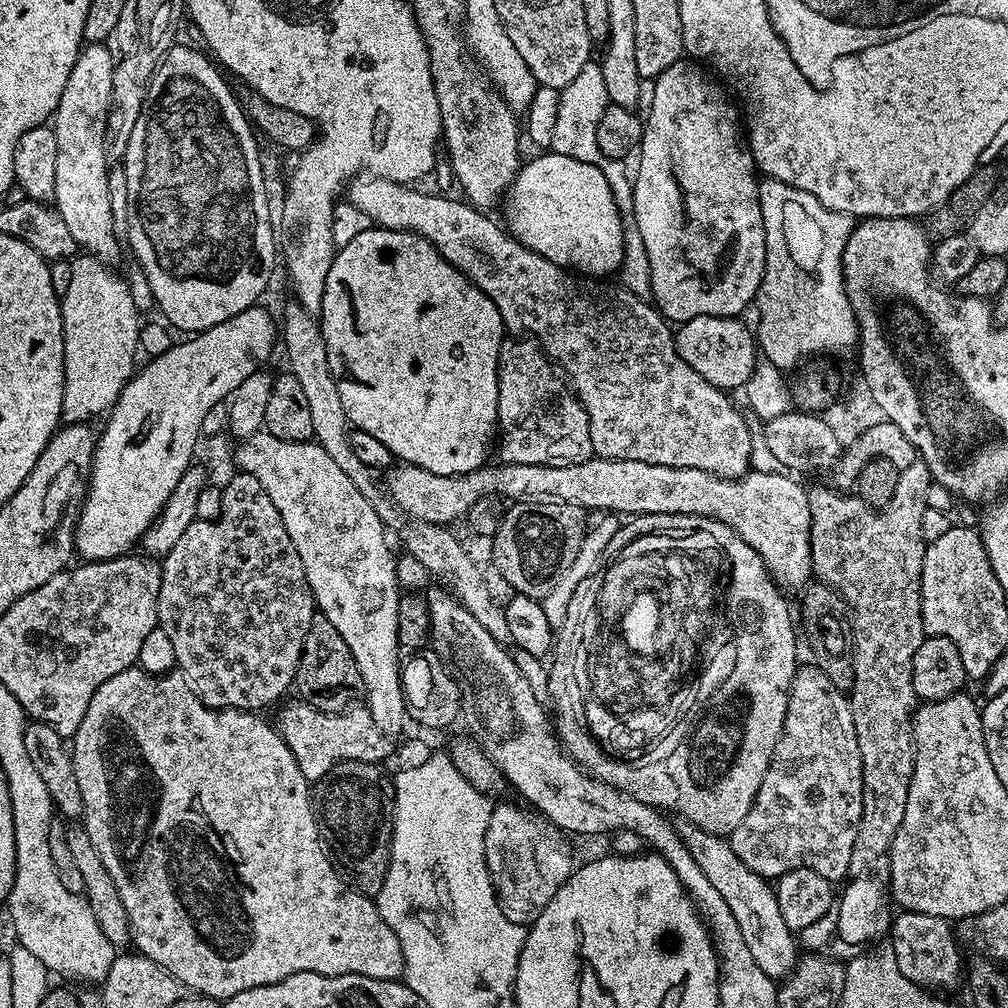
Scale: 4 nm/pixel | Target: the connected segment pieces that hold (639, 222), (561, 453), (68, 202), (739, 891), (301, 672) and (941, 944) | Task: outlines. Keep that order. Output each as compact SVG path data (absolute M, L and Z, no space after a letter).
M681 58L674 62L665 72L656 77L652 88L652 105L648 108L648 116L644 120L644 133L638 149L640 161L634 168L632 197L634 198L634 218L638 234L642 234L642 242L646 242L646 258L650 258L650 286L655 307L660 309L661 316L669 322L693 320L699 316L734 316L739 317L744 307L751 305L756 298L756 291L764 277L766 266L766 230L762 222L762 206L760 205L760 186L758 169L751 150L748 149L745 129L742 127L742 116L728 96L703 72L699 63L689 62Z
M516 338L500 347L498 362L498 452L506 464L570 466L593 459L588 411L576 398L547 352L531 338Z
M107 43L102 44L89 44L81 47L80 56L74 62L74 70L70 70L70 78L66 78L66 90L62 90L62 98L58 102L56 107L56 115L54 117L54 127L56 130L56 137L58 138L58 167L56 171L56 177L54 178L54 207L56 212L62 218L62 222L66 222L66 227L70 230L70 234L74 237L74 242L85 253L91 254L96 257L97 260L105 262L113 262L120 256L120 242L122 246L122 240L116 237L116 231L118 231L118 225L114 214L112 213L112 203L110 202L110 182L108 181L108 169L110 167L110 157L108 154L108 115L110 114L110 102L112 101L112 91L114 90L114 70L116 69L116 60L114 59L114 52Z
M687 822L681 823L678 831L686 850L694 854L694 862L698 862L702 874L710 878L710 883L726 900L726 906L730 906L746 946L754 962L758 962L762 974L775 981L787 976L798 959L798 940L782 919L782 910L778 910L775 887L765 877L754 874L754 870L750 870L750 866L746 866L746 862L734 854L731 843L725 837L715 836Z
M319 614L313 615L310 630L306 630L306 642L302 646L294 688L300 691L299 699L303 703L314 706L320 712L342 712L363 697L362 674L358 674L350 646L342 642L342 634L338 634L338 630L334 630L334 626L330 626L330 622Z
M901 911L899 915L900 917L897 920L895 917L890 924L890 929L892 928L890 947L896 956L898 970L902 970L902 974L910 978L910 982L925 990L952 988L959 980L961 983L962 964L960 968L960 952L956 949L957 937L954 935L953 925L930 914Z

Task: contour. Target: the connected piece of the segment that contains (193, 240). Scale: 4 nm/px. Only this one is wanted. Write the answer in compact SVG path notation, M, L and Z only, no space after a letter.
M173 46L170 51L165 54L164 60L156 67L156 73L154 78L150 82L148 87L148 93L144 99L144 105L142 106L142 114L138 114L138 122L134 126L133 132L130 133L130 142L126 146L126 154L122 161L122 167L126 174L126 194L128 195L128 223L126 225L126 231L128 231L128 240L126 236L126 242L132 246L132 252L136 255L139 271L146 274L146 278L150 282L150 290L152 291L152 299L160 308L164 311L163 319L167 321L173 329L179 330L181 328L184 334L195 334L197 332L204 332L207 328L213 328L218 326L218 322L226 322L230 318L234 318L238 314L242 314L242 310L253 307L257 303L256 300L264 291L268 288L268 283L272 280L272 271L276 268L276 236L278 240L278 232L272 229L272 218L274 222L274 212L272 216L272 208L268 205L268 188L264 185L264 168L260 165L260 148L256 145L257 133L254 131L253 125L250 123L247 116L244 115L244 109L240 107L240 101L237 100L235 91L230 87L226 81L220 77L221 69L217 67L215 63L203 51L199 52L196 48L180 48L181 46Z

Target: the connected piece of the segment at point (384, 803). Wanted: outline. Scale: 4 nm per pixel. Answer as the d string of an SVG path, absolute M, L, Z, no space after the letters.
M347 760L335 764L311 789L316 825L332 863L351 888L369 898L382 890L392 857L396 789L393 777L382 769L380 764Z

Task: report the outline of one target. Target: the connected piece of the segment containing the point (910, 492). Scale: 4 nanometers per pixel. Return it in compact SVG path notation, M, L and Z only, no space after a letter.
M917 458L913 464L907 464L905 468L900 469L898 486L894 489L894 498L890 498L890 502L885 508L872 508L865 500L860 499L859 496L855 494L844 496L848 494L841 494L832 486L829 486L829 488L809 487L807 489L810 514L812 515L812 571L817 581L829 584L830 587L835 588L841 598L848 603L854 637L852 645L854 686L850 693L850 703L852 705L852 717L854 718L854 730L858 739L859 754L862 757L862 818L859 820L857 837L854 838L848 875L844 880L844 884L847 886L842 894L843 899L841 902L839 899L838 905L833 907L833 912L837 915L838 936L842 939L845 947L861 947L860 944L869 936L871 928L874 928L877 910L882 906L883 899L887 899L888 887L891 883L892 842L905 818L906 799L909 798L909 786L912 781L913 758L915 756L915 736L913 734L912 717L914 715L914 705L918 700L916 691L912 685L912 659L926 635L923 626L923 614L920 609L920 579L922 578L924 549L926 547L926 541L922 534L922 516L926 514L926 510L930 506L930 500L927 500L927 496L931 488L934 488L934 481L930 470L924 465L923 460Z

